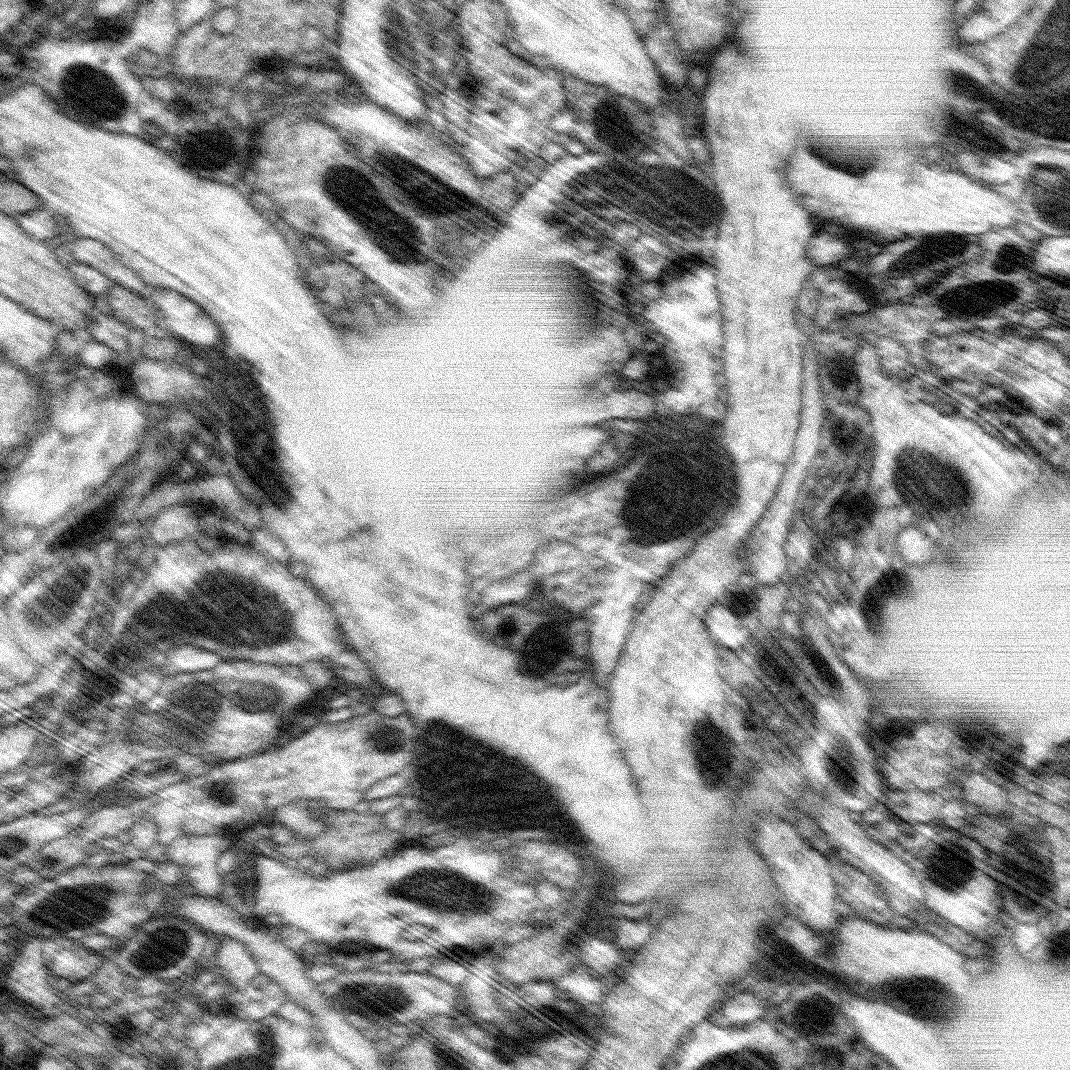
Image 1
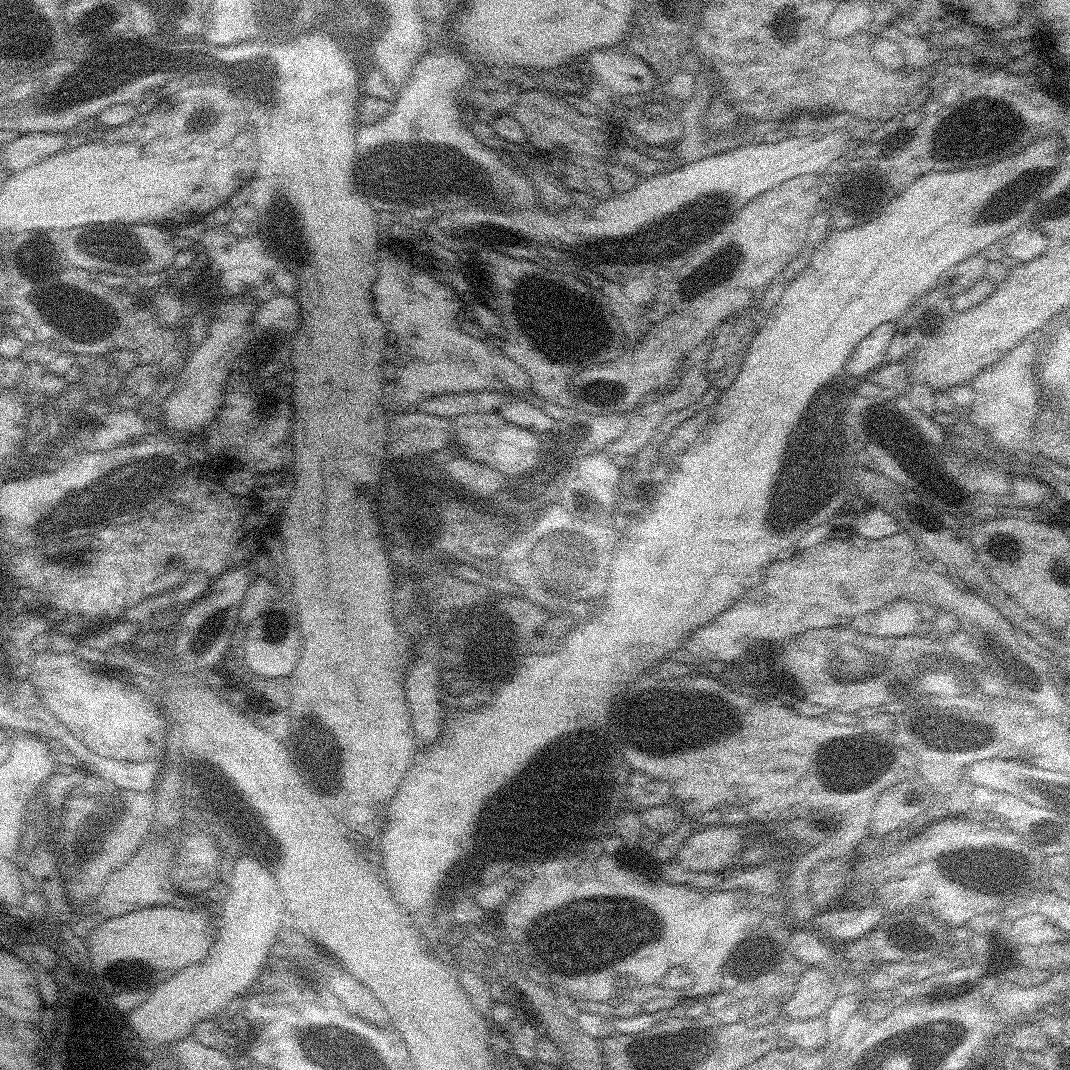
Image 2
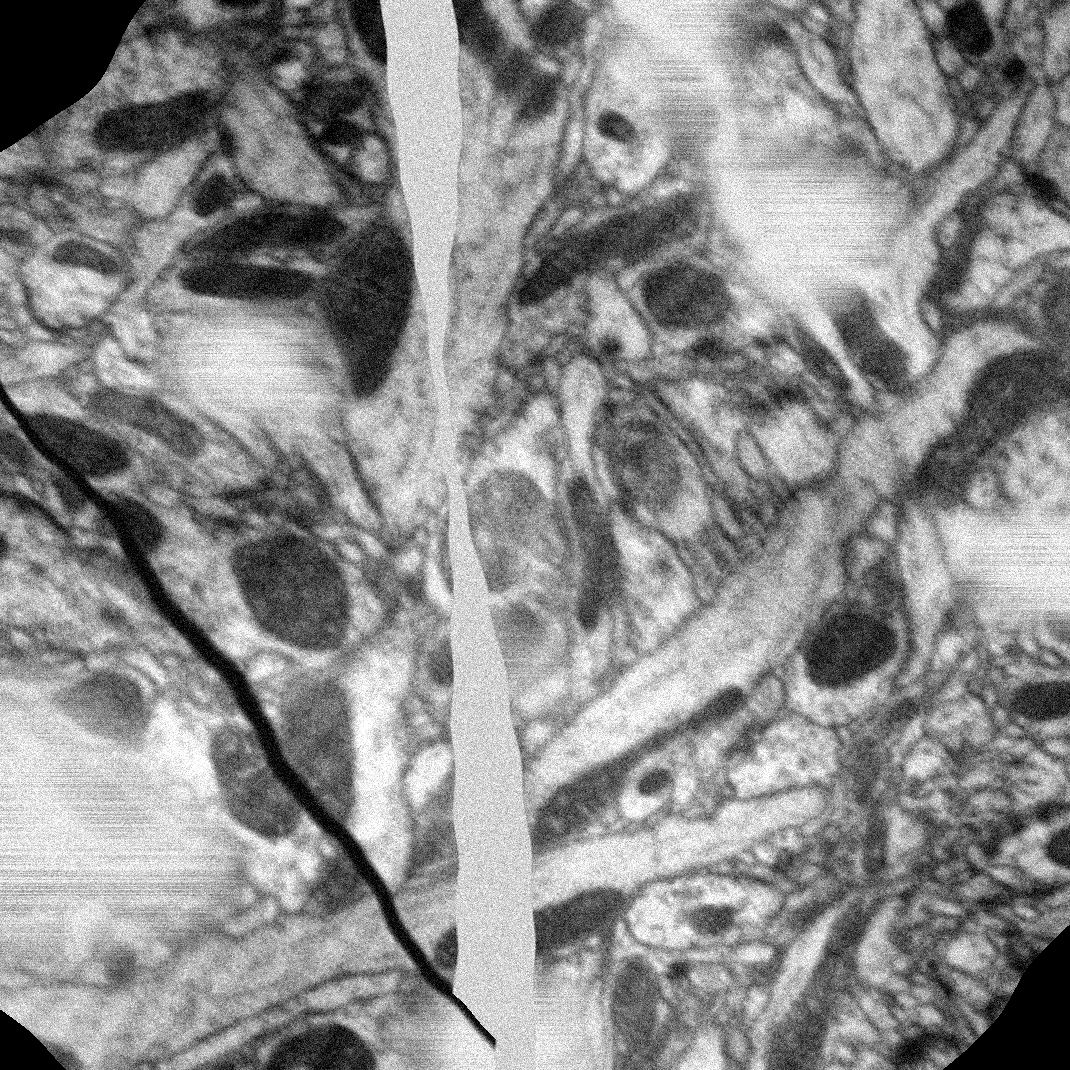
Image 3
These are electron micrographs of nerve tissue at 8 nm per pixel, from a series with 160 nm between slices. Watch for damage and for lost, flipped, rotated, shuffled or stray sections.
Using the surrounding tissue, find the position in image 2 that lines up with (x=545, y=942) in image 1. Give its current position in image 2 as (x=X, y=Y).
(x=519, y=971)

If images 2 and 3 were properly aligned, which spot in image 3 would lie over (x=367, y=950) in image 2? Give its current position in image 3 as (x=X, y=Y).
(x=370, y=945)

